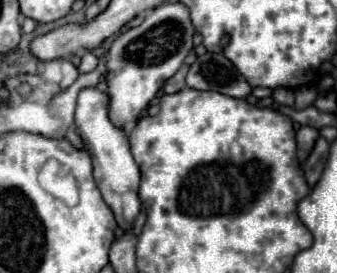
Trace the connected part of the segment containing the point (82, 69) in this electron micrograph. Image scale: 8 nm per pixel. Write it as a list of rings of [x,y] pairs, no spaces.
[[[87,51],[83,57],[81,57],[81,65],[79,65],[79,73],[89,73],[89,71],[93,71],[95,67],[97,67],[97,63],[99,63],[99,59],[91,53],[91,51]]]

